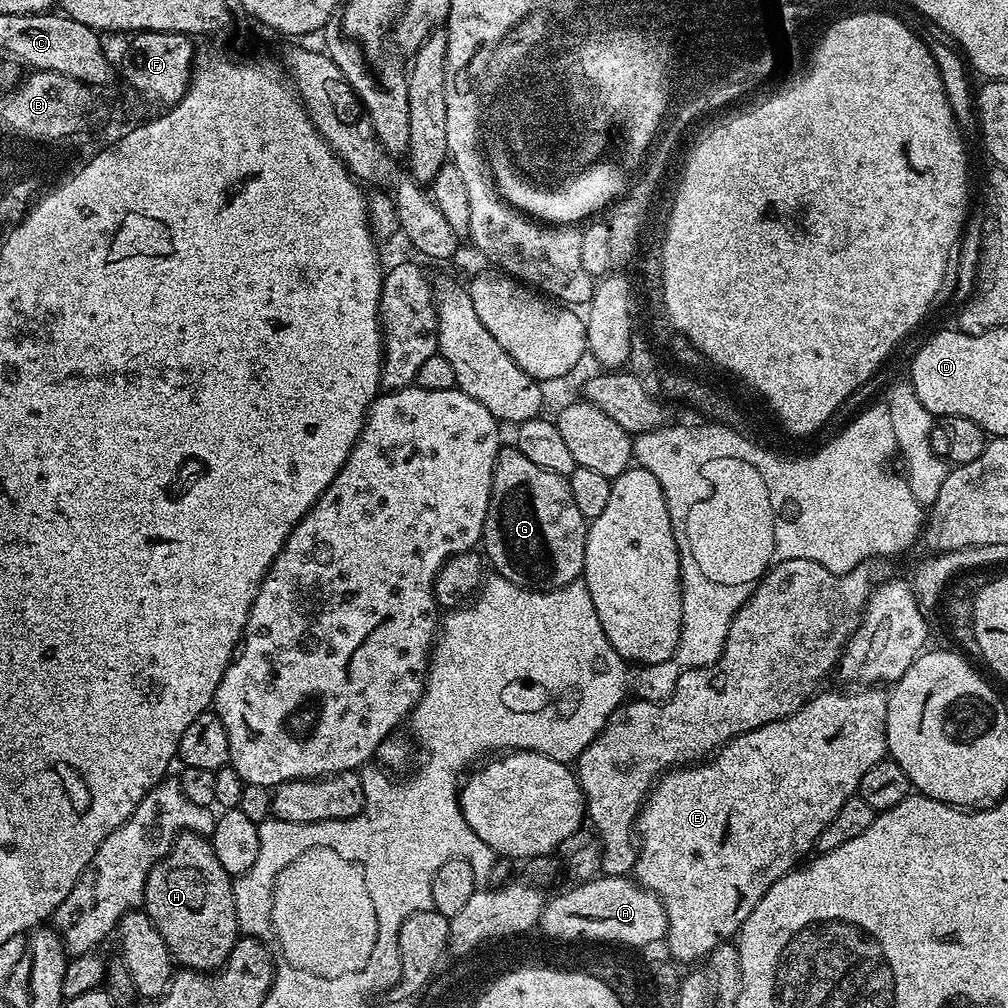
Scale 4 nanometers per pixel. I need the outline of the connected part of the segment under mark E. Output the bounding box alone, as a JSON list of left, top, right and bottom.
[634,686,888,961]

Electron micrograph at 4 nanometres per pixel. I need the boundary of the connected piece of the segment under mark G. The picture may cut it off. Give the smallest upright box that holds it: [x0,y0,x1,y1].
[482,446,588,592]

